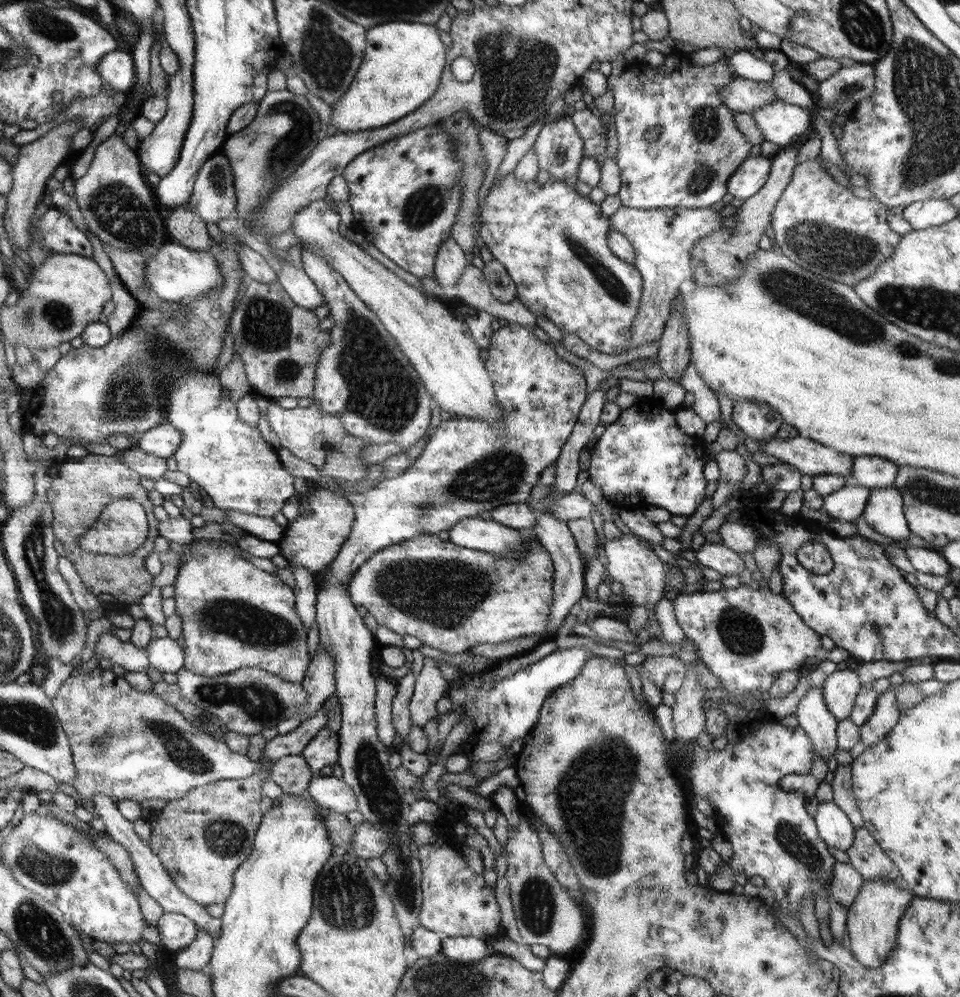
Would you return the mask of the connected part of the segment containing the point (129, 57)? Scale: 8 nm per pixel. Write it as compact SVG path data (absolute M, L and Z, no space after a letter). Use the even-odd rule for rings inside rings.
M113 50L96 63L96 72L105 84L110 84L116 91L126 91L135 85L136 71L133 55L126 50Z

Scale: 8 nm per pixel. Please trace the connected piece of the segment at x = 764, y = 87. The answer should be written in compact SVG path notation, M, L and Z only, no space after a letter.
M733 74L733 79L719 90L723 103L730 109L742 114L751 114L777 100L773 84L770 81L758 82L746 80Z

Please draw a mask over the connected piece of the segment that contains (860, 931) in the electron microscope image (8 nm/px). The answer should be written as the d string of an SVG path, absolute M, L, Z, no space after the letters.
M888 879L863 882L860 892L849 906L846 927L846 942L860 964L877 970L885 958L888 958L889 952L896 946L900 920L913 897L910 891Z

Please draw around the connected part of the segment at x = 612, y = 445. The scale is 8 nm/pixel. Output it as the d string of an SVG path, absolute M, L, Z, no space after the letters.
M654 396L639 399L630 408L622 410L619 418L606 425L604 434L590 449L590 462L587 468L589 480L603 492L603 498L619 508L642 508L659 506L672 515L687 516L705 499L706 485L703 468L709 461L705 442L699 436L685 434L675 421L674 411Z

